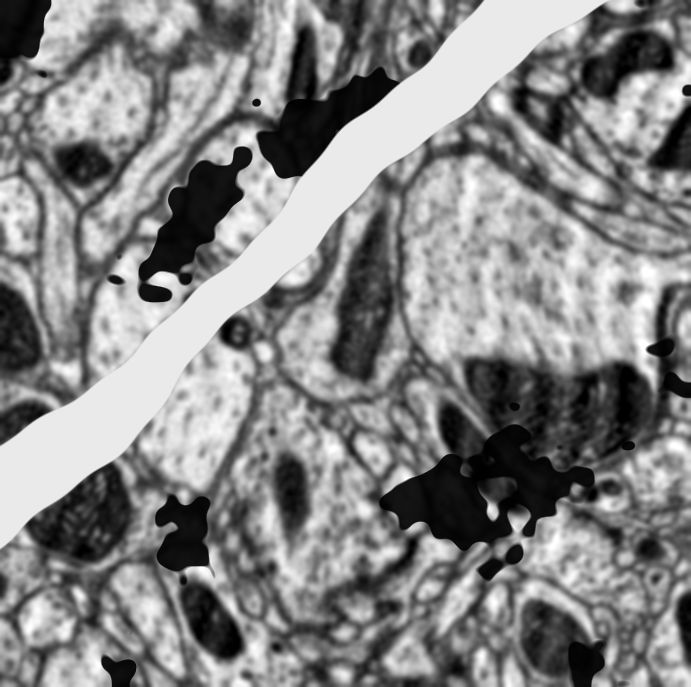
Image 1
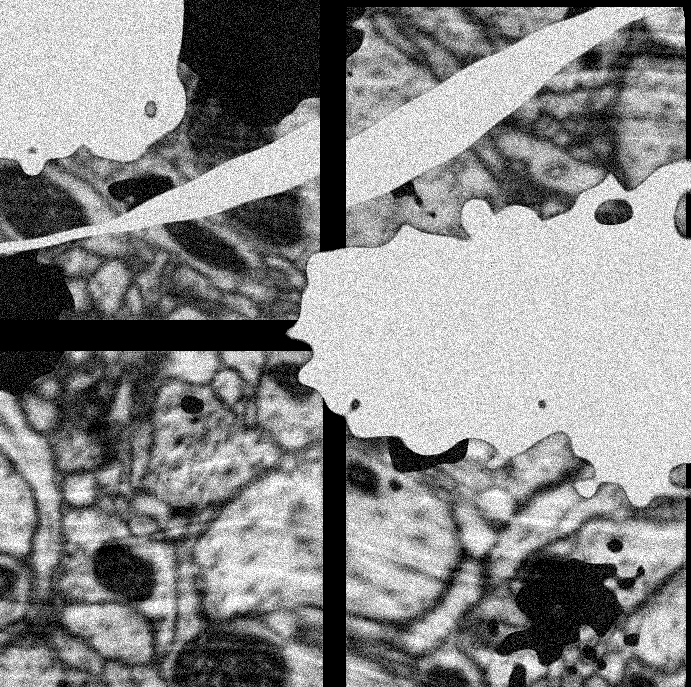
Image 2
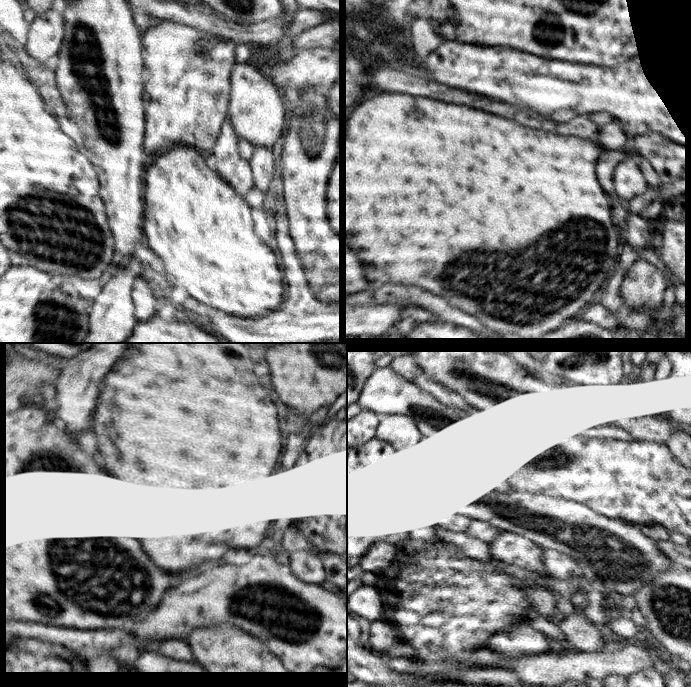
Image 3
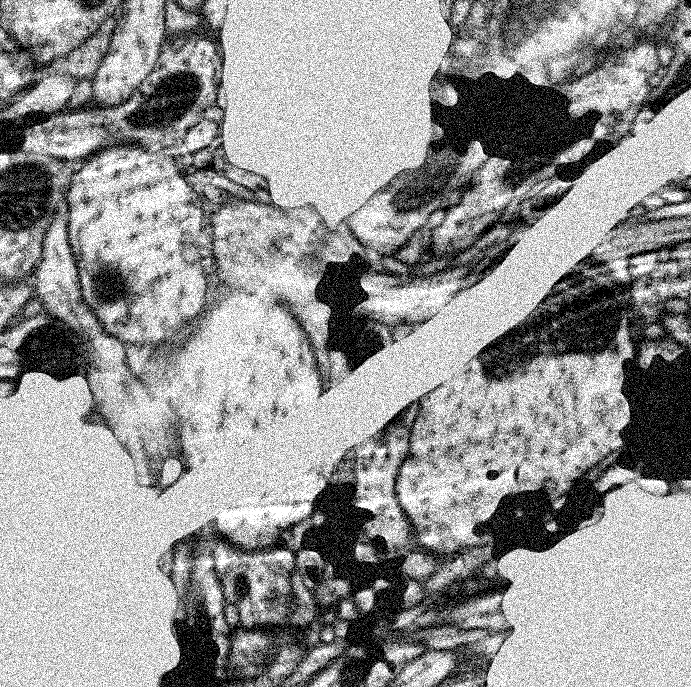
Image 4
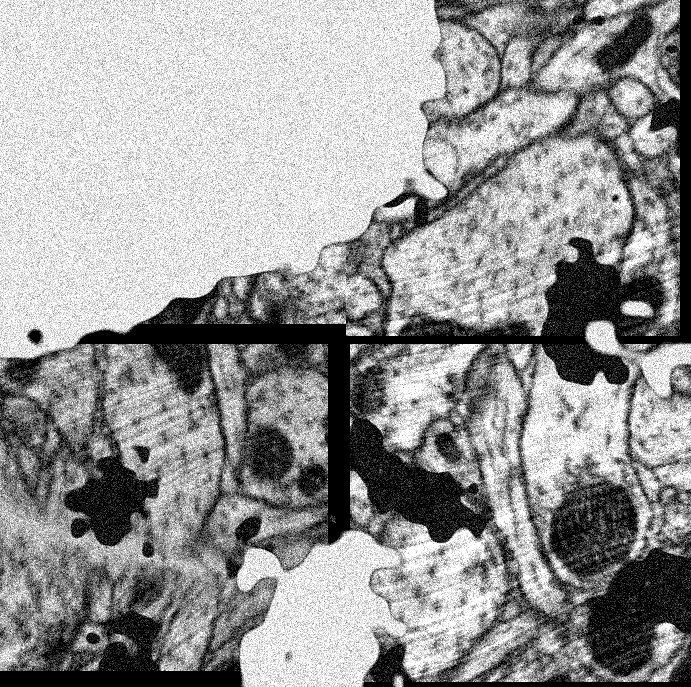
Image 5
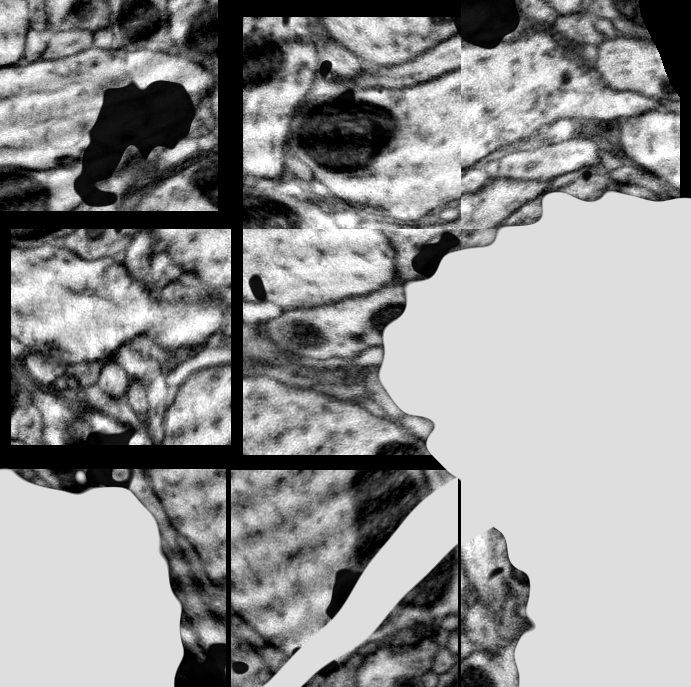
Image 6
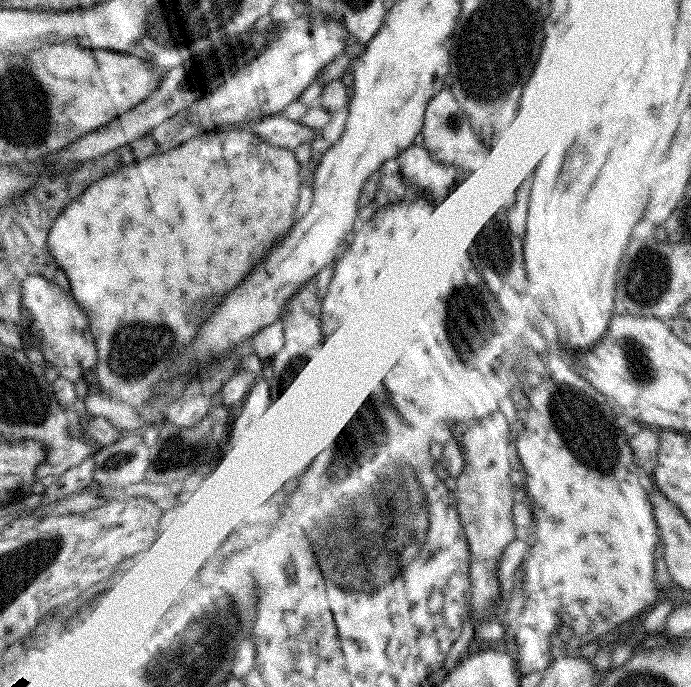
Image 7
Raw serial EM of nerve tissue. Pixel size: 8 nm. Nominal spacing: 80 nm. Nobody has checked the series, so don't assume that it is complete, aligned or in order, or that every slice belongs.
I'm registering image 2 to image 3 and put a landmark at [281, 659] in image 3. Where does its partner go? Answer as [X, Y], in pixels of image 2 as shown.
[93, 598]

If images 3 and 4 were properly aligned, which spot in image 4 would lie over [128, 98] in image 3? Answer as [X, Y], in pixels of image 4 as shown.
[222, 617]

